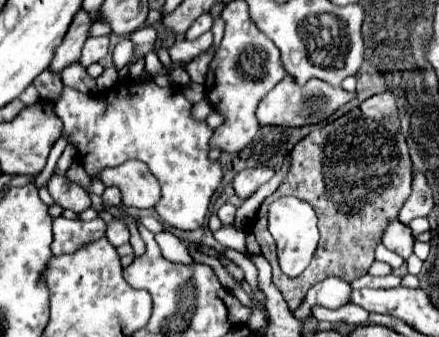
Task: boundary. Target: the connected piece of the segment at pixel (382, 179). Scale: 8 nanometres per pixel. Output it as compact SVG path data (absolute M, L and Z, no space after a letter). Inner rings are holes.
M389 91L373 95L337 121L319 125L295 145L289 159L291 167L283 185L261 203L257 217L247 223L247 229L255 233L261 245L261 255L273 267L273 283L283 293L289 309L295 311L315 283L331 275L337 275L345 281L365 275L375 261L375 247L381 243L383 229L399 215L399 209L411 195L413 163L407 141L401 133L395 95ZM281 195L293 195L301 201L307 201L319 217L321 241L317 253L311 265L295 279L287 277L279 269L275 245L269 243L267 209L269 203Z

